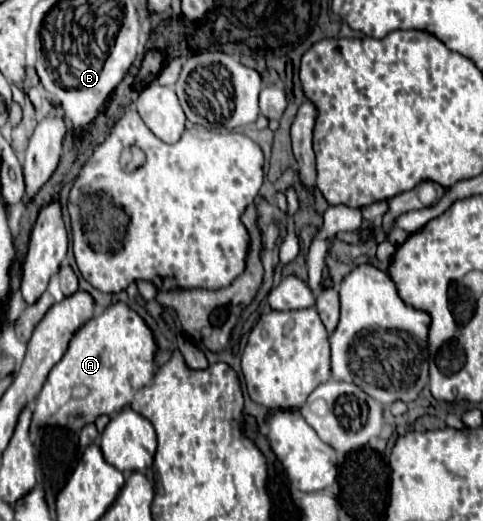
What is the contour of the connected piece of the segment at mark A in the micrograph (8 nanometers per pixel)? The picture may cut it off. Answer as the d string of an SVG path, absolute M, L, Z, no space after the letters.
M110 305L100 317L94 317L74 333L64 357L52 367L40 395L36 397L36 407L32 413L30 431L38 427L62 427L80 433L84 425L94 423L98 415L114 415L132 401L132 395L150 381L154 369L154 337L140 315L136 315L128 305Z

